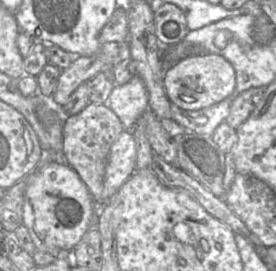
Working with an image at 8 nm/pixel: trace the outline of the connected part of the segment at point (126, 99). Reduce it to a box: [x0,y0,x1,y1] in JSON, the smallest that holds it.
[107,75,149,131]

